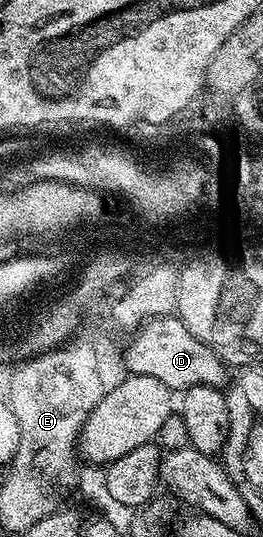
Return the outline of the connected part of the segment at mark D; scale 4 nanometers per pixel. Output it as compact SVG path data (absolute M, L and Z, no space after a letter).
M177 315L155 316L141 325L134 335L129 337L126 353L120 356L127 373L156 378L171 390L185 390L201 384L216 388L227 383L226 363L211 348L204 346L204 342L197 340Z

